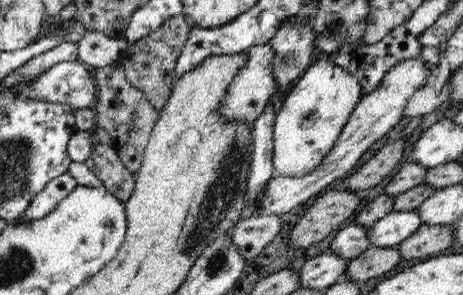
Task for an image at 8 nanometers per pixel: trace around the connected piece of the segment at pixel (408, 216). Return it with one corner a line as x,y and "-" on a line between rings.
416,210
388,213
368,229
369,245
377,247
396,247
409,235
413,235
421,225

